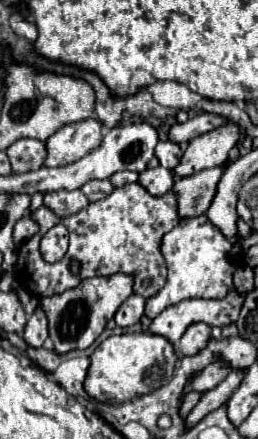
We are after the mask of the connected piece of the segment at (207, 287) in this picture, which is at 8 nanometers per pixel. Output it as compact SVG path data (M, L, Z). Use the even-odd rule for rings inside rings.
M200 215L198 219L182 219L172 231L168 231L160 241L160 251L166 259L168 267L168 279L160 293L146 299L146 315L154 319L160 315L166 307L180 303L182 299L222 299L222 295L228 295L232 291L232 275L236 271L236 265L230 257L232 241L214 227L206 215Z

